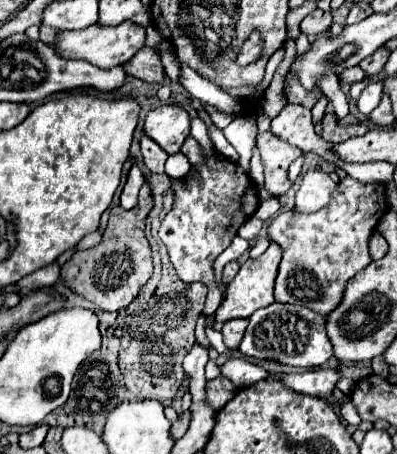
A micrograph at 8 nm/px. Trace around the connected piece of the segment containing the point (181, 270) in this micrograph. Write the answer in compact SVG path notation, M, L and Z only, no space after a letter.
M188 137L180 149L192 167L198 169L200 179L194 179L192 173L188 173L184 179L170 179L172 191L174 191L174 207L164 217L160 227L160 239L168 249L170 261L178 273L178 277L184 283L200 281L208 285L208 299L204 313L208 317L206 325L210 323L210 315L220 307L222 293L216 287L212 263L214 259L230 245L234 235L238 233L238 227L246 223L256 207L258 207L258 185L242 171L242 167L224 155L216 153L206 157L200 151L200 145Z

